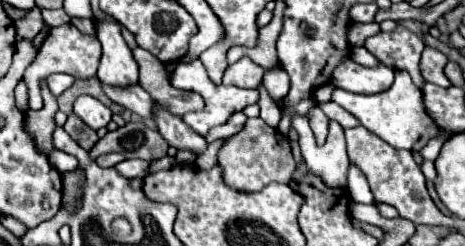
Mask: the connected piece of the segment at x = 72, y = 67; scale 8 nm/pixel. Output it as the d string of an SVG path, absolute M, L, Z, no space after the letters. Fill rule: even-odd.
M62 24L58 28L52 28L48 32L48 38L40 46L34 62L26 68L24 78L22 78L26 82L26 86L28 86L28 106L30 106L30 110L40 110L42 108L40 78L46 78L46 76L56 74L56 72L64 72L64 74L72 74L78 80L88 80L88 78L96 76L100 54L102 54L100 52L100 42L94 36L82 34L80 30L76 30L76 26Z

